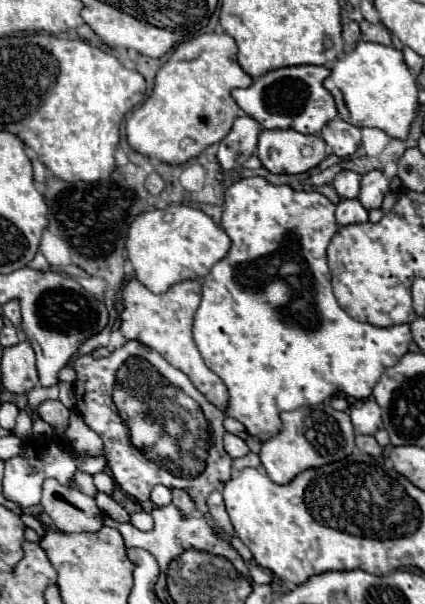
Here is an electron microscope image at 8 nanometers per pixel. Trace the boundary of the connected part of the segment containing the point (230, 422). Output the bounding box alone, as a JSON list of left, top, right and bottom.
[224,417,248,439]

